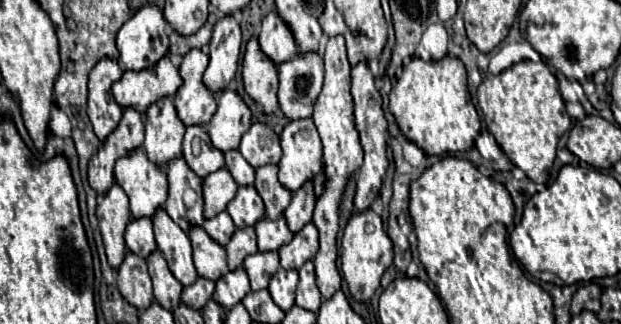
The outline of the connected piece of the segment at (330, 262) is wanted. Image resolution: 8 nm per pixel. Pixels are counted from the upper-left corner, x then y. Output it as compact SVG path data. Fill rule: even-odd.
M333 36L325 44L325 82L319 98L315 100L313 108L313 122L319 130L321 142L323 142L323 156L321 156L321 166L323 166L323 192L317 198L315 210L313 210L313 224L319 228L319 250L313 258L315 264L315 274L317 274L317 286L323 294L323 298L331 298L339 288L341 288L341 274L337 270L337 230L339 230L339 206L341 198L345 192L345 186L351 178L351 174L363 164L363 150L357 140L357 130L351 122L351 64L347 60L345 52L345 40L343 36Z

